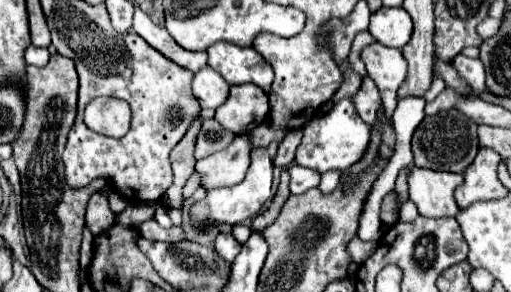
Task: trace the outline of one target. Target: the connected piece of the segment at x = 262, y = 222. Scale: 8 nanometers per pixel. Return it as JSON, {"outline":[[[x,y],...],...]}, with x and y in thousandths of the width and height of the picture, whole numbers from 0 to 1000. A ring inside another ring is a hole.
{"outline":[[[552,582],[552,616],[548,616],[548,637],[544,637],[544,658],[540,658],[540,671],[532,678],[528,712],[517,719],[517,726],[509,726],[509,733],[497,747],[497,760],[493,760],[493,788],[517,788],[521,774],[528,774],[528,767],[544,747],[544,733],[548,733],[548,719],[552,719],[552,699],[556,699],[560,678],[568,671],[568,651],[564,651],[564,610],[568,610],[564,582]]]}

